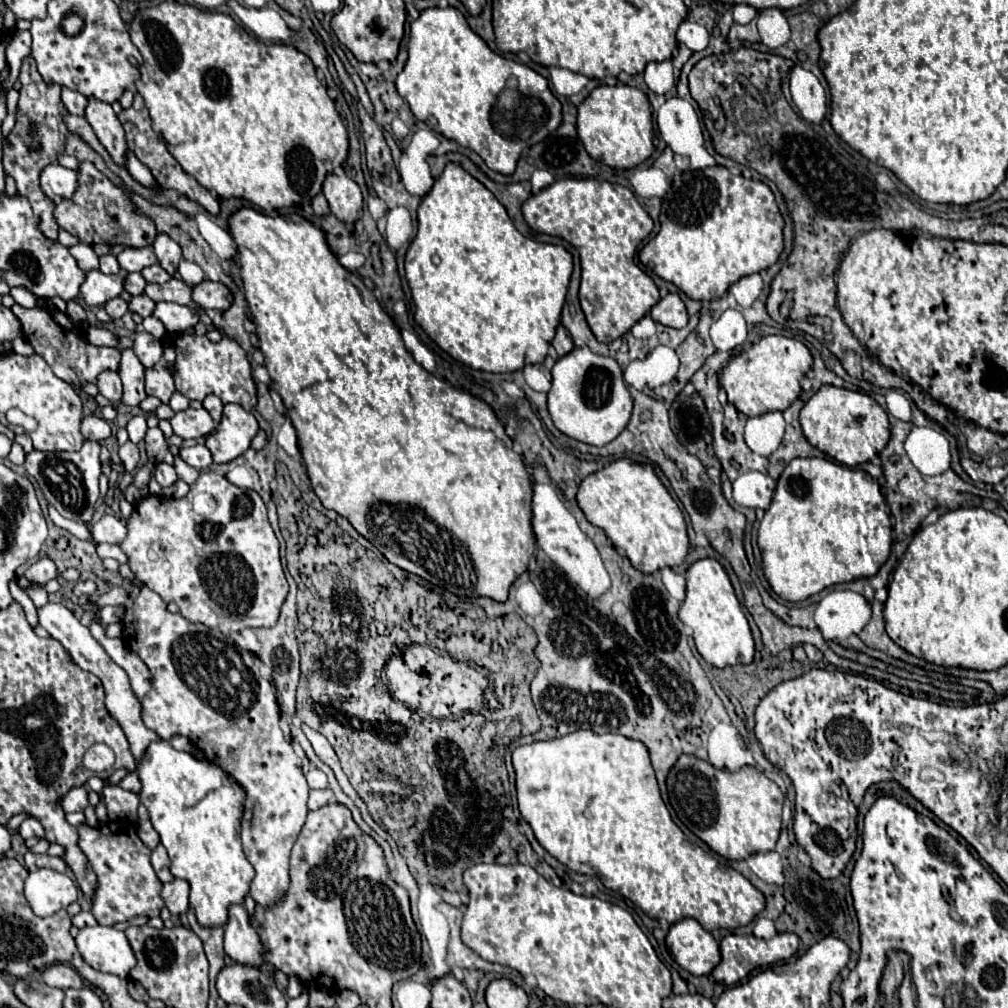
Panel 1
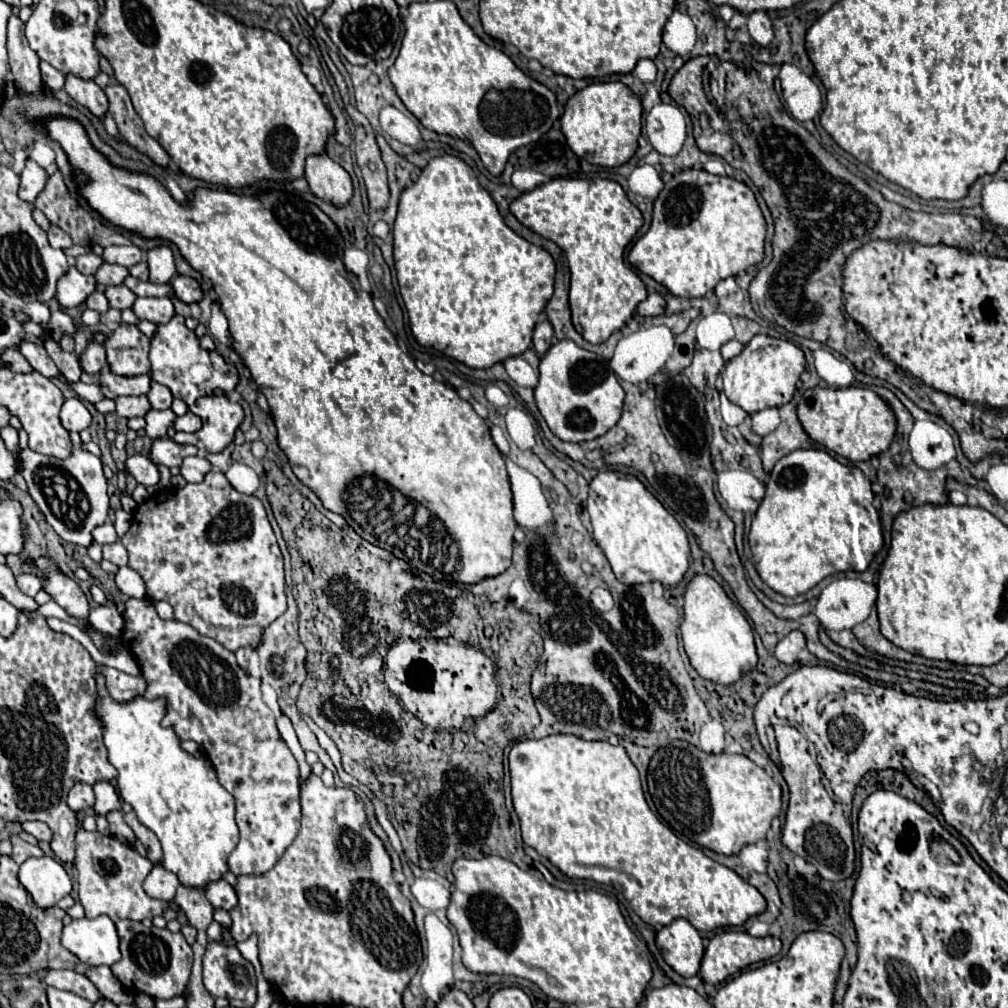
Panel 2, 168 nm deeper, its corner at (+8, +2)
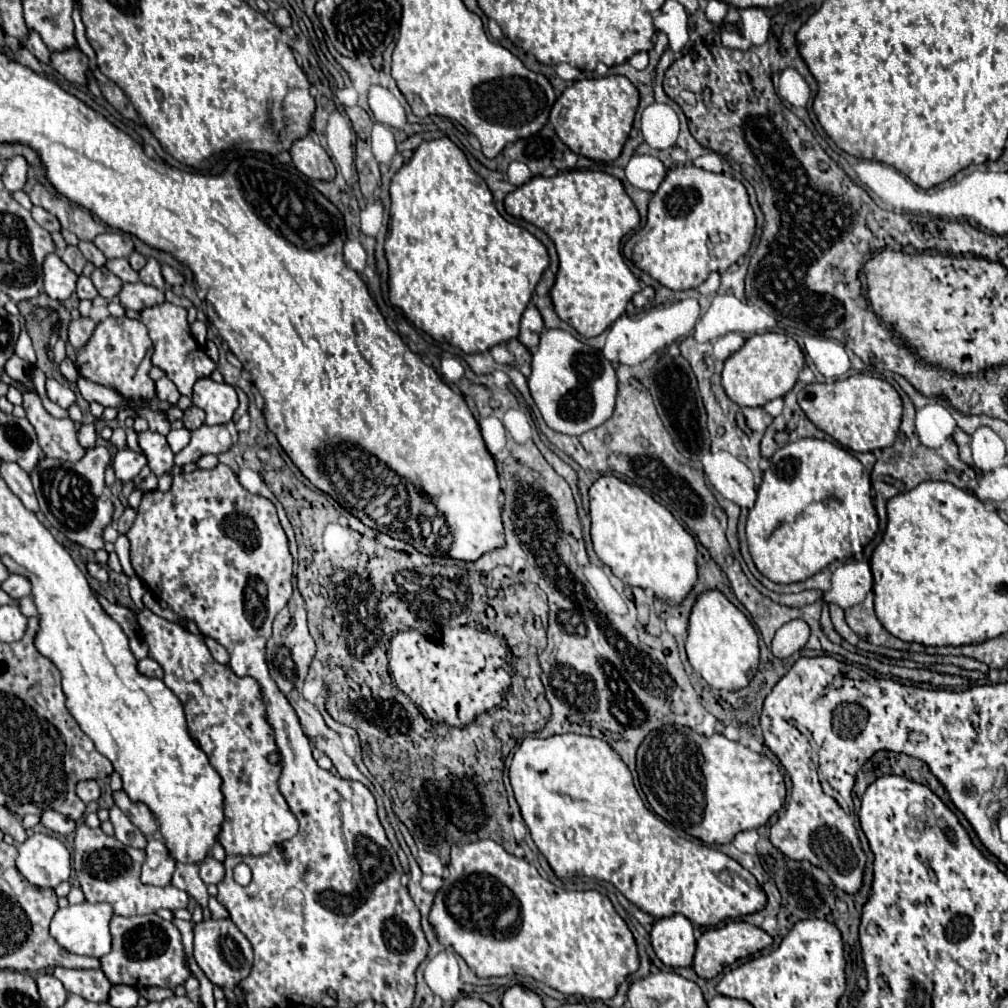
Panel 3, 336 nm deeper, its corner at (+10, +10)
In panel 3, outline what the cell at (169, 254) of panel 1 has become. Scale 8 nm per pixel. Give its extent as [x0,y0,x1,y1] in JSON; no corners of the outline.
[140,259,166,291]

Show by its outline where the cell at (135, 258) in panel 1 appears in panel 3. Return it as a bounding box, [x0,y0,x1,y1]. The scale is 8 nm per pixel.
[94,233,134,257]

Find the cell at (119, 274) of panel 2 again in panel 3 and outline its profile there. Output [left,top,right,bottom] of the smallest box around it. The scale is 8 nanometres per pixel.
[78,241,106,267]

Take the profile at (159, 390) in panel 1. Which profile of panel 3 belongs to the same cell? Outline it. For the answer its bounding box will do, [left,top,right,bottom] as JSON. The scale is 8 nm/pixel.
[156,377,180,405]

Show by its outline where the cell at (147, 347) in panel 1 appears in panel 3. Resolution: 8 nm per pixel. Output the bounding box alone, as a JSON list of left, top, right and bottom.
[76,317,156,401]

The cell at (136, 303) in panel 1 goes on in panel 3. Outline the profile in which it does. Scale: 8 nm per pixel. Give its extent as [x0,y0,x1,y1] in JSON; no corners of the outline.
[90,267,122,299]

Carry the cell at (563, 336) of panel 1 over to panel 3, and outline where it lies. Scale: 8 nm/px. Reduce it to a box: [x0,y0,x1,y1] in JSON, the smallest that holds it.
[518,303,544,353]

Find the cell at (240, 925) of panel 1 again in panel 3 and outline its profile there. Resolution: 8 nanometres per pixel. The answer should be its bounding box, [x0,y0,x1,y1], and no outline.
[200,855,224,885]

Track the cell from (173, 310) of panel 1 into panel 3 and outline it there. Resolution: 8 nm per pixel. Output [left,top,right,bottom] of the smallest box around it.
[118,283,164,311]

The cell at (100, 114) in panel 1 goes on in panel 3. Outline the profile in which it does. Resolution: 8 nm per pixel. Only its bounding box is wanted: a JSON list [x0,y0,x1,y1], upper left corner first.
[50,49,90,83]

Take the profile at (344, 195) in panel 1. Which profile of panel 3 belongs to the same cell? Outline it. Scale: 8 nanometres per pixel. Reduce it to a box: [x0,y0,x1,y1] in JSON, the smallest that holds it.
[288,135,336,181]

